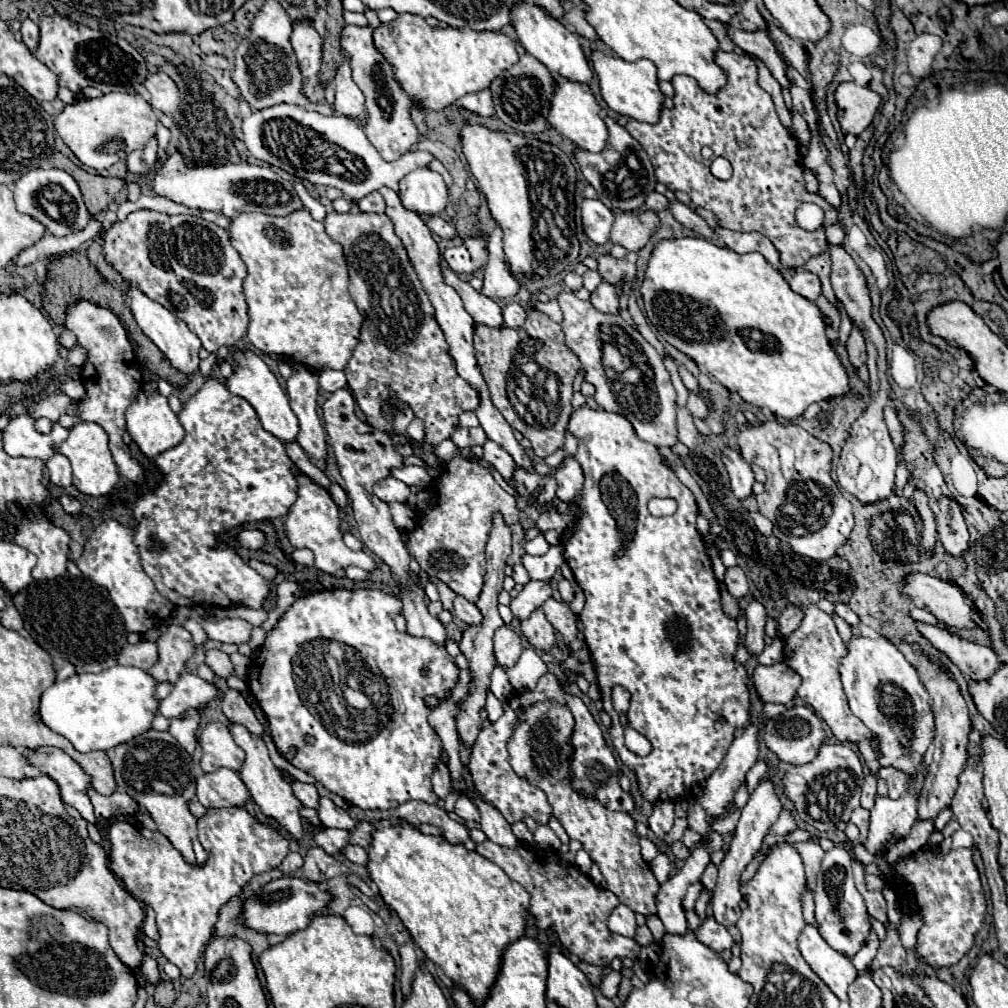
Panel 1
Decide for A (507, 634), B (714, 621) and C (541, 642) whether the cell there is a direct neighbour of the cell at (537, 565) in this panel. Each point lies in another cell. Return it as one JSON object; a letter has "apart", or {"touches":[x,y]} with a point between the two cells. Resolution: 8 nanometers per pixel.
{"A":"apart","B":{"touches":[563,552]},"C":"apart"}

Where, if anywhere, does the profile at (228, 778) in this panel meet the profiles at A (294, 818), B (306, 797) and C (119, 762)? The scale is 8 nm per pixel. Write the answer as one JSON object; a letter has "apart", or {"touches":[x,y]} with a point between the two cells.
{"A":{"touches":[245,785]},"B":"apart","C":{"touches":[195,786]}}

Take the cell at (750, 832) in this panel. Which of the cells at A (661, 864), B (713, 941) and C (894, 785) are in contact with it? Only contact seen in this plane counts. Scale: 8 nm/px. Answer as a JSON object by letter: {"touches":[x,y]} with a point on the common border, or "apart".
{"A":"apart","B":{"touches":[719,922]},"C":"apart"}

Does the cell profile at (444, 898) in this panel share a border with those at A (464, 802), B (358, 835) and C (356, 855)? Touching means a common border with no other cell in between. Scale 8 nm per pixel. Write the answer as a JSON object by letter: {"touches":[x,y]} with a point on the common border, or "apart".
{"A":"apart","B":{"touches":[372,835]},"C":{"touches":[367,857]}}

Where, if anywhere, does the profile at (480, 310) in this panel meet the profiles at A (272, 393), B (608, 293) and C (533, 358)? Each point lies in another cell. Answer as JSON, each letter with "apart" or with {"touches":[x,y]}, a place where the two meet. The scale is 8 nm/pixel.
{"A":"apart","B":"apart","C":{"touches":[489,326]}}

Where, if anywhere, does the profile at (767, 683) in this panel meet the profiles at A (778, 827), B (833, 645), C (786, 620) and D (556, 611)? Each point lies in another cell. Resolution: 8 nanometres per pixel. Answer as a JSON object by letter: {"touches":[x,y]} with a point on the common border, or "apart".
{"A":"apart","B":{"touches":[797,673]},"C":"apart","D":"apart"}

